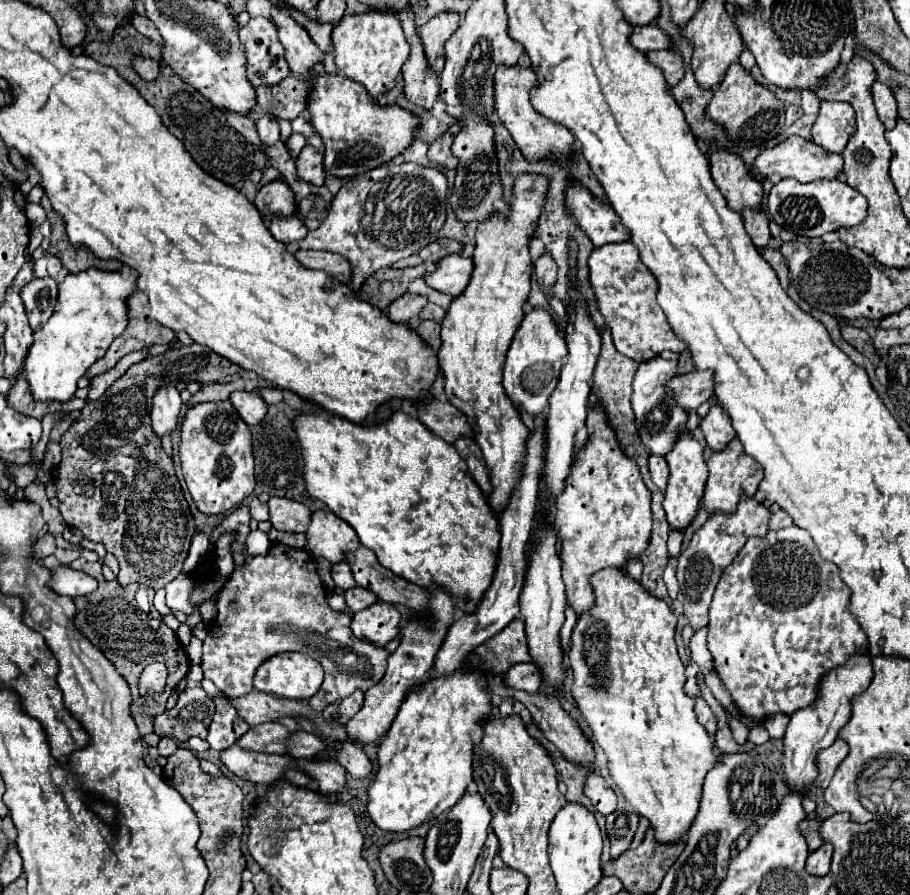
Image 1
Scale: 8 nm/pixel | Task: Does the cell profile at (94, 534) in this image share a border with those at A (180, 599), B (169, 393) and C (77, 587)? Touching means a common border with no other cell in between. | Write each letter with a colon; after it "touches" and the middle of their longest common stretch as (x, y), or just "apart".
A: touches (172, 580)
B: touches (150, 408)
C: apart

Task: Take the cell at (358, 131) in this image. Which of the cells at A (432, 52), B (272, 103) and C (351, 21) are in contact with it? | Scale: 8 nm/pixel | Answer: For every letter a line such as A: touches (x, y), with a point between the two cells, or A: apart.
A: apart
B: touches (307, 95)
C: touches (358, 83)

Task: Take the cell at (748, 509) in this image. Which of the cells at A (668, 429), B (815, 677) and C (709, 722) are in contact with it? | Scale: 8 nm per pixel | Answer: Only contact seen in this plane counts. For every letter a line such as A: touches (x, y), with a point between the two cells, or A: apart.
A: apart
B: touches (725, 569)
C: apart

